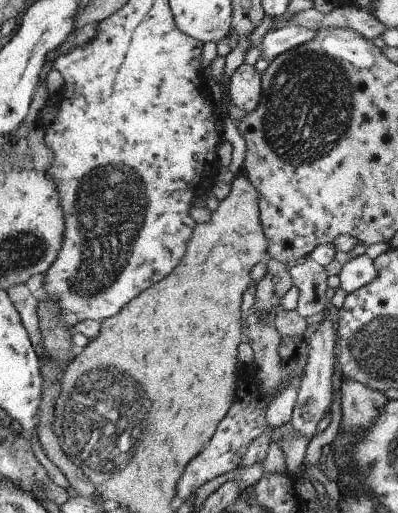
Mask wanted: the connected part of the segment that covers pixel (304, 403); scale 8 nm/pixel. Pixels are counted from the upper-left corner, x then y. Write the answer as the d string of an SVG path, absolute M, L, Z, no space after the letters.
M331 316L324 318L320 323L315 324L316 331L308 339L309 353L307 354L307 363L300 378L300 388L297 391L297 399L291 416L295 431L301 432L301 435L312 438L316 434L318 422L330 410L333 401L332 396L332 374L335 368L335 340L337 334L332 327Z

